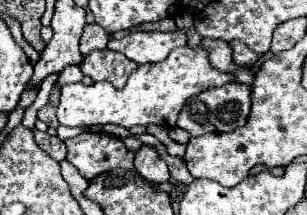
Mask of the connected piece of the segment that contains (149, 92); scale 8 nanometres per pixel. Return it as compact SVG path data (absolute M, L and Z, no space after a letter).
M199 45L197 49L191 47L179 47L169 53L165 61L151 63L151 65L139 65L131 75L123 89L115 89L111 83L101 81L93 85L83 83L69 83L61 85L59 95L59 107L57 107L57 119L65 127L91 127L91 125L121 125L131 129L133 125L161 125L161 127L173 127L177 121L177 115L183 107L183 103L205 89L219 87L233 81L231 75L217 71L209 65L207 51Z

